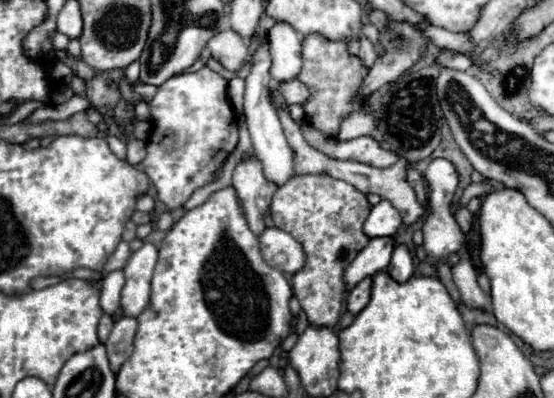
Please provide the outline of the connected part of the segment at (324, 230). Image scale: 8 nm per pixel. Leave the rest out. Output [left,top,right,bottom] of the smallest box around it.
[270,175,370,329]

